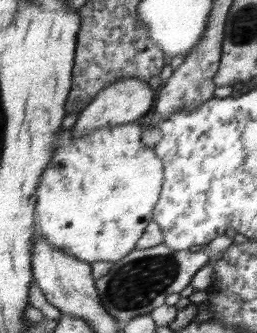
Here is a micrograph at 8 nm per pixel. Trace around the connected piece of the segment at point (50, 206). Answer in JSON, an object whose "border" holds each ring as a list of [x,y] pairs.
{"border":[[[137,121],[98,128],[91,135],[72,139],[59,147],[38,187],[37,214],[44,241],[90,263],[114,263],[125,258],[137,248],[138,240],[152,222],[151,212],[155,209],[163,184],[164,168],[161,162],[151,148],[141,144],[141,126]]]}

